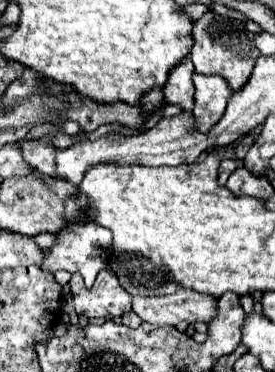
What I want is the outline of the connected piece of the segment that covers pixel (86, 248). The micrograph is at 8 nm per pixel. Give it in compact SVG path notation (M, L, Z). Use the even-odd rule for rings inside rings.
M78 223L78 225L70 225L56 237L58 237L58 243L46 251L44 271L56 273L64 269L68 273L80 273L84 277L86 287L92 289L96 275L108 267L108 259L112 255L112 231L106 227L100 227L98 223Z

